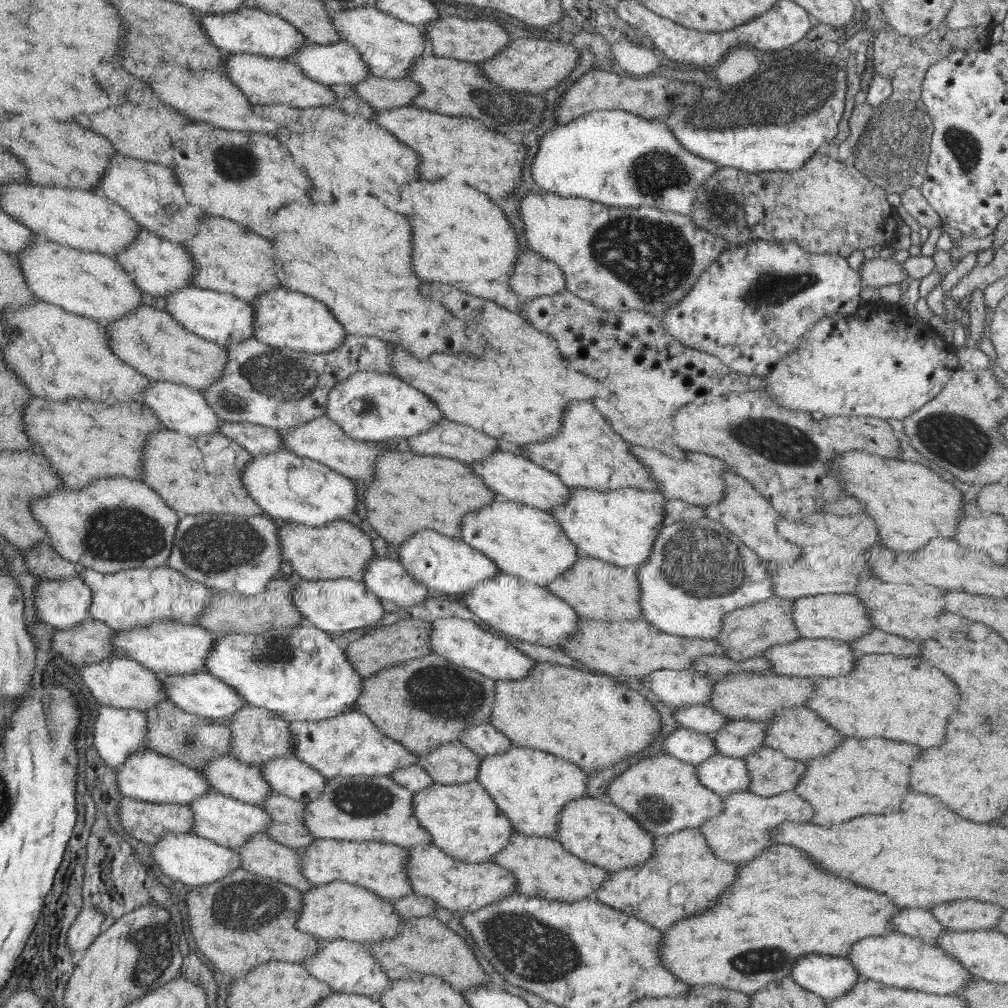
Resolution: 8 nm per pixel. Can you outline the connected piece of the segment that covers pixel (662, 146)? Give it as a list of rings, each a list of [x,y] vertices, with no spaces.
[[[624,110],[588,112],[566,126],[553,127],[538,141],[540,147],[530,166],[530,172],[539,192],[554,193],[564,198],[587,198],[606,206],[651,206],[686,216],[695,206],[698,186],[720,168],[714,162],[684,150],[684,146],[672,136],[670,128],[663,122],[644,119]]]

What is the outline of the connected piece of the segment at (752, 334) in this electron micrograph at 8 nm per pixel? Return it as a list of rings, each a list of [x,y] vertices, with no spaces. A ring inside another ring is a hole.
[[[771,240],[771,241],[754,241],[744,246],[736,246],[734,250],[728,248],[724,254],[717,256],[711,265],[703,270],[699,279],[695,282],[691,292],[689,292],[682,300],[673,304],[664,314],[657,316],[663,322],[662,326],[668,332],[677,338],[682,344],[687,347],[706,352],[719,358],[730,370],[743,375],[756,376],[763,378],[771,373],[773,366],[780,362],[791,350],[799,345],[801,338],[808,333],[813,326],[818,324],[821,318],[825,316],[835,316],[835,314],[852,314],[856,312],[863,304],[860,298],[860,290],[864,287],[863,280],[860,279],[858,271],[852,269],[848,265],[847,257],[840,256],[836,253],[812,254],[811,251],[806,251],[799,246],[798,243],[787,242],[786,240]]]

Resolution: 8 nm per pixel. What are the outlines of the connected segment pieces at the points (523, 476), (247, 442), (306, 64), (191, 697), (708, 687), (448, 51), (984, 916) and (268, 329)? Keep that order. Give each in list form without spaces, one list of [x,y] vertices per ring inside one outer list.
[[[497,449],[486,460],[472,462],[470,465],[494,494],[506,497],[511,501],[521,502],[550,512],[554,506],[565,504],[571,497],[571,487],[566,486],[556,473],[546,470],[543,466],[511,451],[503,452]]]
[[[222,421],[218,432],[231,439],[236,439],[246,450],[255,454],[255,458],[287,449],[281,432],[262,425],[251,425],[243,422]]]
[[[344,40],[332,44],[305,43],[299,48],[299,52],[288,60],[301,66],[301,69],[316,82],[328,86],[354,85],[355,82],[365,80],[372,73],[369,66],[361,59],[359,50]]]
[[[208,672],[194,674],[181,674],[180,676],[160,676],[163,687],[167,692],[167,700],[176,706],[187,711],[188,714],[199,715],[207,718],[216,718],[218,727],[224,724],[228,727],[228,720],[232,719],[234,713],[238,713],[242,707],[247,706],[244,698],[237,693],[237,690],[228,683],[222,682],[217,676]]]
[[[696,669],[655,670],[643,680],[664,704],[673,707],[710,703],[715,685],[706,674]]]
[[[450,13],[439,17],[435,22],[423,28],[428,42],[428,53],[436,57],[460,59],[473,63],[482,63],[490,60],[495,54],[502,52],[510,44],[510,34],[493,19],[482,20],[476,18],[461,19]]]
[[[978,900],[946,902],[930,910],[946,928],[962,932],[994,929],[1002,916],[1000,906]]]
[[[282,286],[259,294],[250,304],[255,308],[253,338],[270,346],[285,346],[292,350],[322,354],[340,348],[347,338],[347,331],[343,324],[337,321],[332,310],[311,295],[290,292],[290,289]]]

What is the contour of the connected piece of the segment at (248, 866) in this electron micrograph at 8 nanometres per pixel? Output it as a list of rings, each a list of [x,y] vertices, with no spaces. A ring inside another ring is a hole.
[[[266,832],[250,834],[247,844],[235,851],[241,856],[240,868],[276,879],[301,891],[313,888],[314,884],[301,869],[299,850],[276,842]]]

